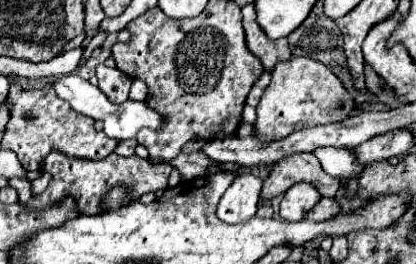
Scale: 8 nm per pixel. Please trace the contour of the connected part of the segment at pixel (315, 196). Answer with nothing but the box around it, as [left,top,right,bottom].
[280,182,320,222]

